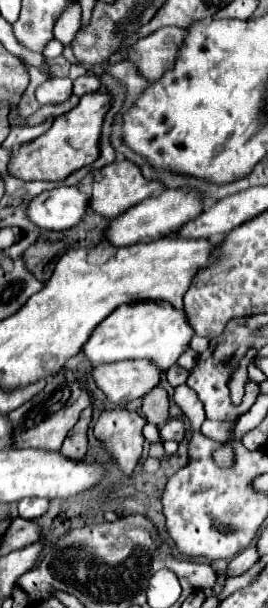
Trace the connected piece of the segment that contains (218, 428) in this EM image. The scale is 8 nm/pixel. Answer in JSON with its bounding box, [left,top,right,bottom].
[201,419,236,443]

